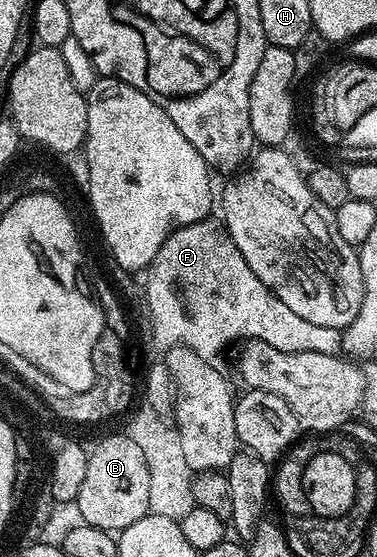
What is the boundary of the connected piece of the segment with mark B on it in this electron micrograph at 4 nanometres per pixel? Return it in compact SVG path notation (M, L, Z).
M125 433L109 435L97 448L89 451L87 473L83 476L83 489L76 501L85 522L104 531L119 533L127 525L135 525L139 517L150 514L148 505L149 482L147 462L142 450Z

